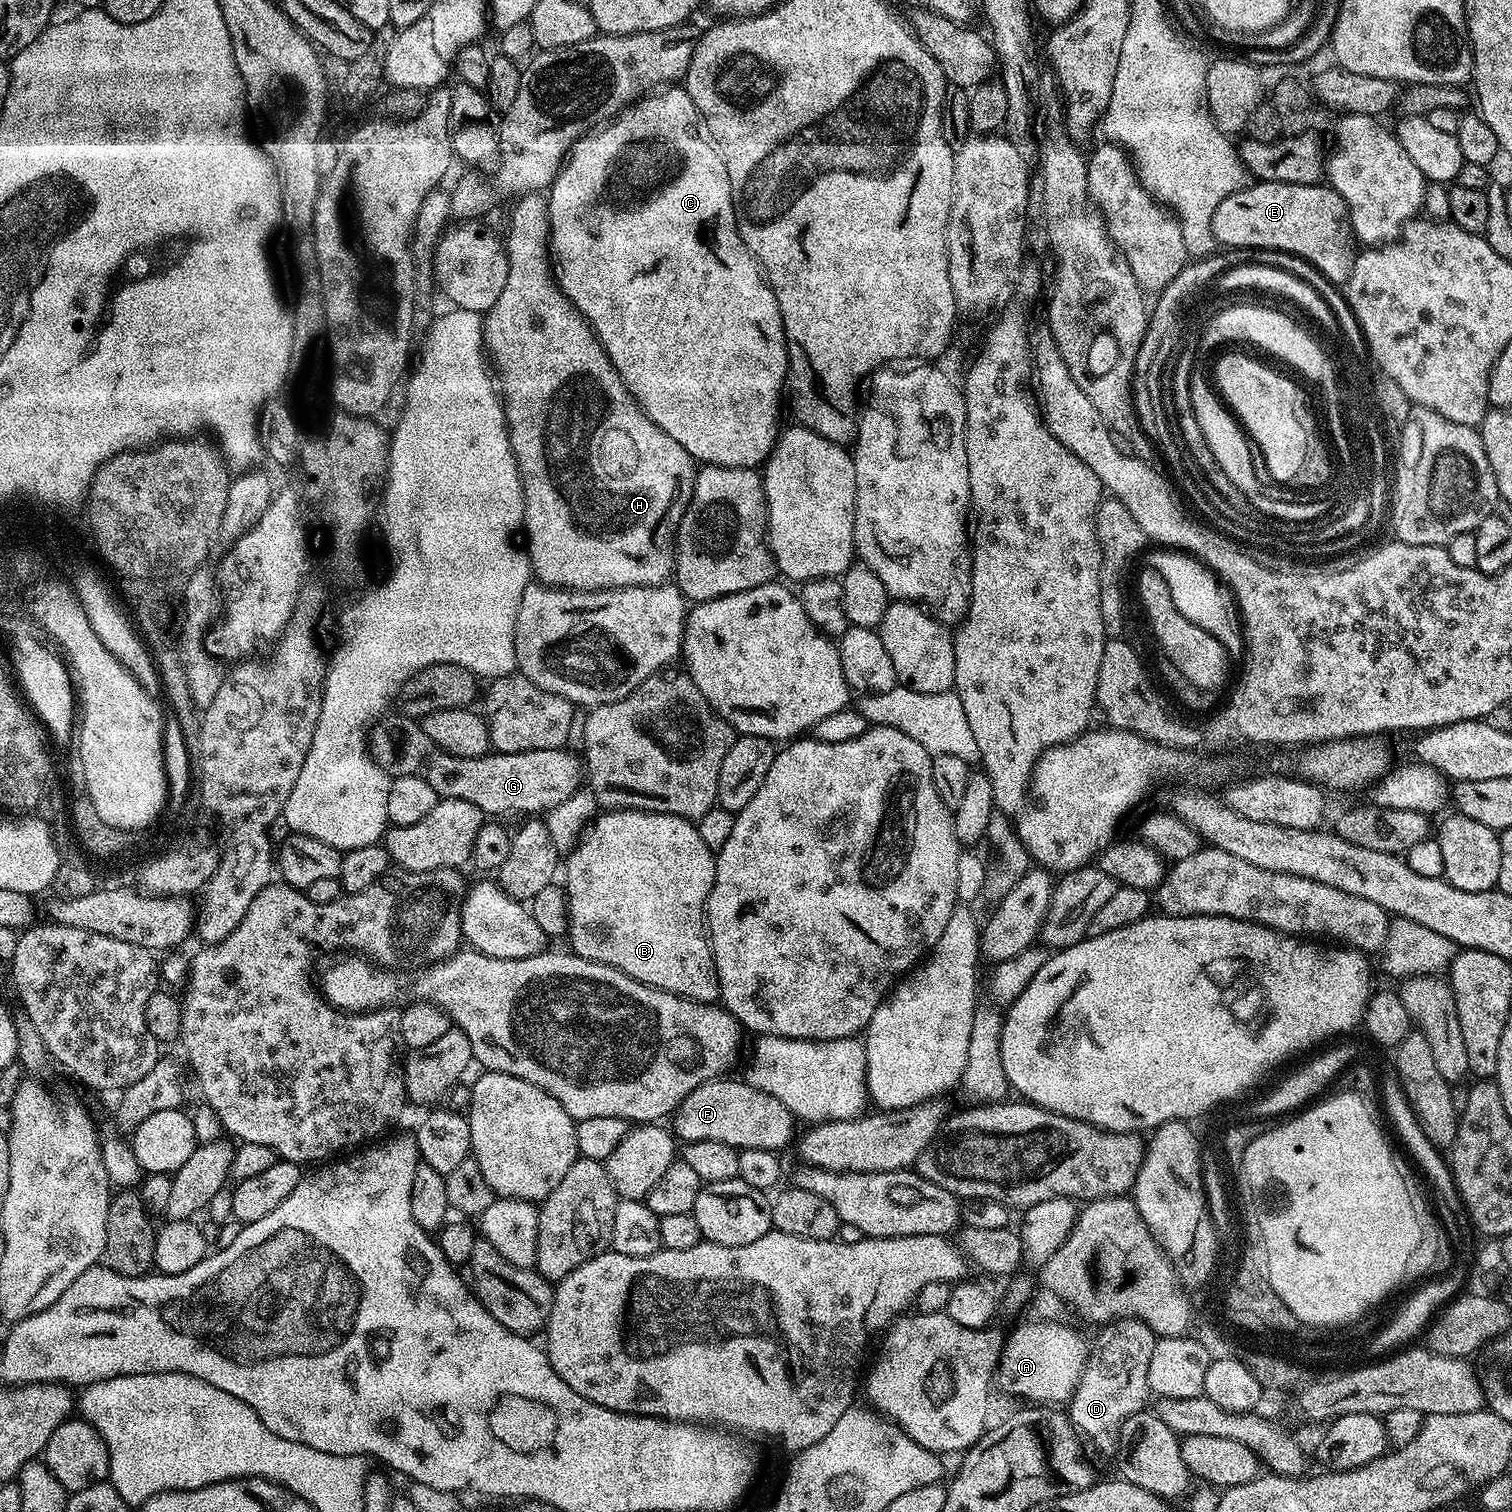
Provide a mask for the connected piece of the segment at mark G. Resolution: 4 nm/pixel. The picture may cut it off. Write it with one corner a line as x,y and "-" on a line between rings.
404,714
393,718
392,736
396,739
396,776
422,778
434,786
437,797
471,802
488,818
532,818
537,814
547,814
581,791
580,779
586,776
581,757
568,752
567,747
525,752
492,750
478,758
458,758
442,750
442,746
438,746
438,742
426,734
423,723

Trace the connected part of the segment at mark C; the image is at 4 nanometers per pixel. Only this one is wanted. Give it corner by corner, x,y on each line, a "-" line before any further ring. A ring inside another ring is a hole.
664,86
659,90
649,91
633,104
629,104
607,126
583,136
573,146
566,157
566,163
556,173
547,198
550,263
556,284
564,292
564,297
588,321
588,325
606,350
614,370
618,370
622,382
628,387
638,406
701,465
759,469
772,453
776,438
782,431
780,391
785,391
788,379
788,344
784,341
784,323
778,310
778,302
772,289
768,287
767,279
760,265
756,263
755,256
740,237
724,159
711,139
702,134
696,107
687,90
683,86

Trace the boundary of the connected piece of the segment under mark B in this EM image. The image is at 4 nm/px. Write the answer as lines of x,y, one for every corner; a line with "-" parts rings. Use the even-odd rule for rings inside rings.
633,808
604,810
589,823
586,831
576,841
576,847
567,853
566,860
568,860
568,865
565,863
562,868
562,887
564,895
568,898
568,935
566,940
567,943
572,943
569,944
571,951
587,960
610,966
646,986
669,992
675,996
684,996
687,1000
696,1000
699,1004
711,1004
720,1000
720,983
716,973
716,963
712,957
712,945
706,931
706,909
708,895
714,886
716,857
708,849
706,842
702,842
702,834
698,834
693,821
665,812
643,812

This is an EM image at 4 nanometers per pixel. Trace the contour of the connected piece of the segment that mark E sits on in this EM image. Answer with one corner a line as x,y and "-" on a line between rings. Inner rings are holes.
1249,183
1226,197
1214,210
1212,233
1217,245
1228,250
1269,248
1301,256
1337,286
1347,285
1358,255
1358,248
1352,245
1354,233
1346,202
1323,183

